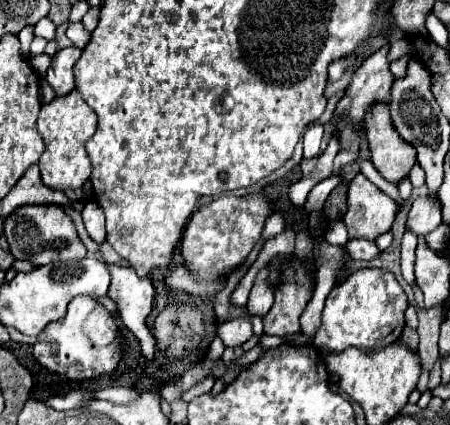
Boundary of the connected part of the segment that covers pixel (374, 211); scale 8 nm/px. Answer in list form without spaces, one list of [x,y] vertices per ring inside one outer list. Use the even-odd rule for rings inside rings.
[[[361,173],[349,185],[347,203],[345,225],[349,239],[377,239],[391,229],[397,215],[395,201]]]

